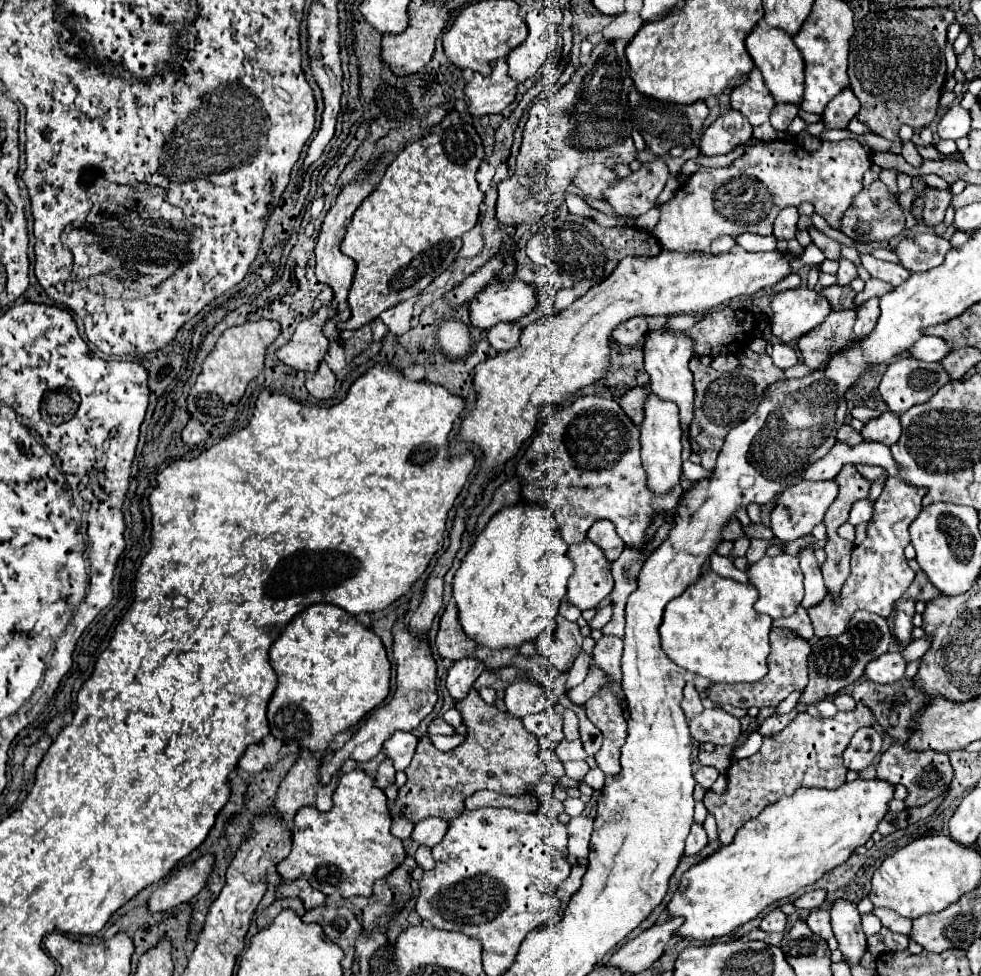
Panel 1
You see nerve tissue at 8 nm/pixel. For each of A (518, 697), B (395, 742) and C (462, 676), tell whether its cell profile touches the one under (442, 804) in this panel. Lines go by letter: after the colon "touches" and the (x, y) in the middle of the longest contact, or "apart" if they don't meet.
A: touches (512, 716)
B: touches (413, 754)
C: touches (464, 696)

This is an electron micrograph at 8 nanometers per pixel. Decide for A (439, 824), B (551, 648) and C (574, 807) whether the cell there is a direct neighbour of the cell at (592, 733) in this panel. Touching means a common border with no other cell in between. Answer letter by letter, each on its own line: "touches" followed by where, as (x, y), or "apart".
A: apart
B: apart
C: apart

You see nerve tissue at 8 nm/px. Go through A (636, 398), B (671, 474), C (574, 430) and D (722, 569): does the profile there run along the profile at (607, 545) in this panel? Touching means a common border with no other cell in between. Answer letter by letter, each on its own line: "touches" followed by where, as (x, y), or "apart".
A: apart
B: apart
C: touches (614, 527)
D: apart

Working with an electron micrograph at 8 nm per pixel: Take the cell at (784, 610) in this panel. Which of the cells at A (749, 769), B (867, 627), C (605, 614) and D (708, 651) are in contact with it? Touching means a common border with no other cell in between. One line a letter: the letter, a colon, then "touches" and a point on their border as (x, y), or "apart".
A: apart
B: apart
C: apart
D: touches (756, 600)

